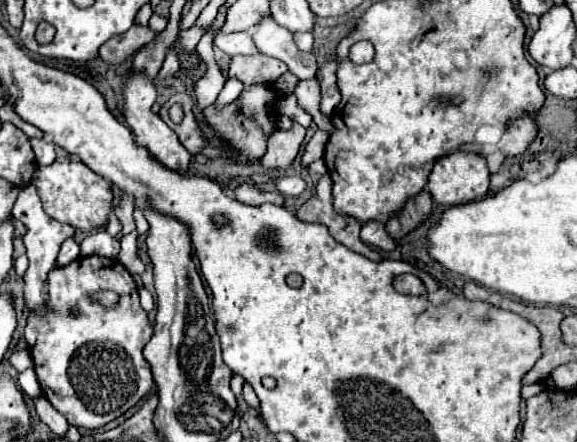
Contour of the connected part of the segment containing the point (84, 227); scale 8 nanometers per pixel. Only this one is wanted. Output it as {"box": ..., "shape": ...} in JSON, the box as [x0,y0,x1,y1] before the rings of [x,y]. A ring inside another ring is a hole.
{"box":[31,155,113,231],"shape":[[[63,155],[55,159],[51,165],[45,165],[45,167],[39,165],[31,183],[37,187],[45,213],[57,219],[59,223],[73,225],[81,231],[93,231],[107,223],[107,215],[113,205],[111,183],[107,183],[103,177],[93,173],[77,157]],[[83,221],[89,221],[89,223],[83,223]]]}

